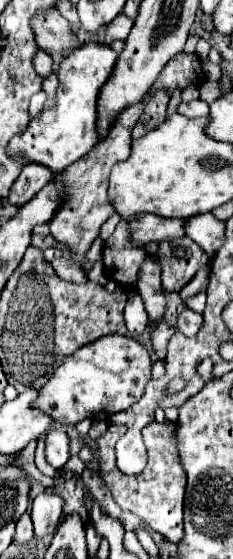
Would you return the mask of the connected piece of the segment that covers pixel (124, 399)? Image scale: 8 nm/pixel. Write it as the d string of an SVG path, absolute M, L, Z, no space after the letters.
M104 335L88 347L74 351L40 389L36 407L64 425L74 425L82 419L108 419L112 413L132 407L152 379L152 359L148 349L134 337Z

